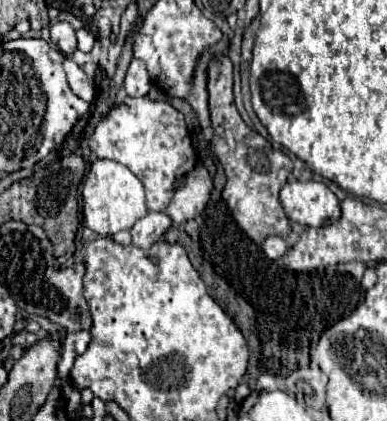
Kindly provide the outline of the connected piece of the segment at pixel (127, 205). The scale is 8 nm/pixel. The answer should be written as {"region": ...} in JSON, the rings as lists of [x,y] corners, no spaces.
{"region":[[[96,159],[90,165],[90,171],[86,173],[86,181],[82,187],[82,199],[86,227],[104,237],[110,237],[122,229],[132,229],[134,223],[148,213],[144,185],[140,183],[140,179],[126,165],[120,165],[110,159]]]}

